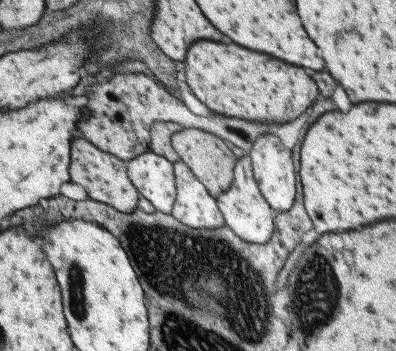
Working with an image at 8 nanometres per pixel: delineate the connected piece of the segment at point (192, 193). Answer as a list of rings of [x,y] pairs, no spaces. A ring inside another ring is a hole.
[[[182,160],[173,163],[173,174],[176,176],[176,204],[169,214],[194,229],[214,229],[224,225],[225,218],[215,198]]]

